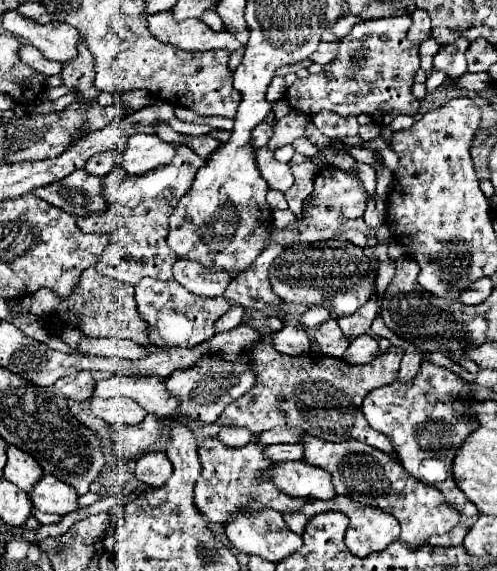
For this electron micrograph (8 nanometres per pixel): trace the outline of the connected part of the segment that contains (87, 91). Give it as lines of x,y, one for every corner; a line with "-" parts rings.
82,38
78,42
78,56
74,58
74,62
64,64
60,76
68,88
78,88
82,102
94,102
98,98
100,90
94,88
94,58
88,46
84,46

